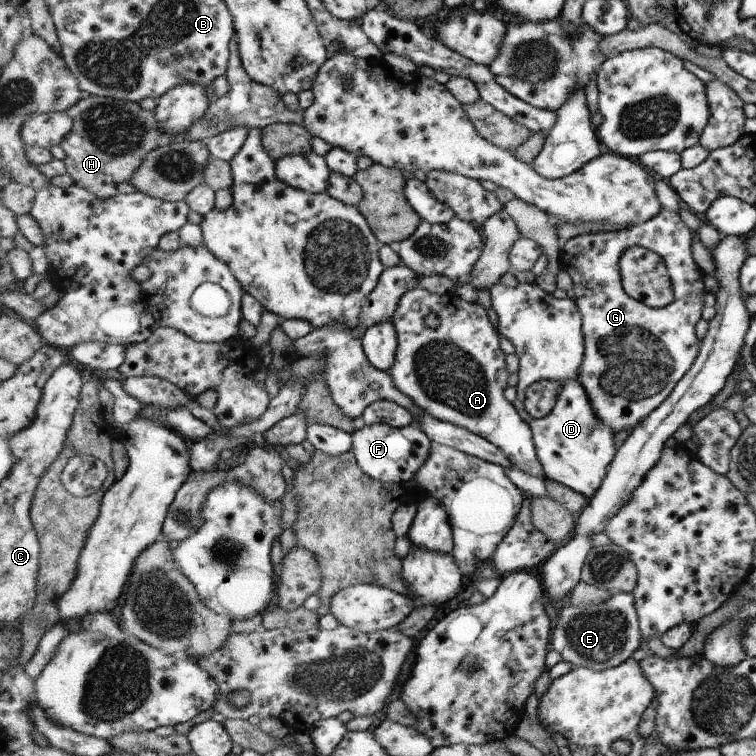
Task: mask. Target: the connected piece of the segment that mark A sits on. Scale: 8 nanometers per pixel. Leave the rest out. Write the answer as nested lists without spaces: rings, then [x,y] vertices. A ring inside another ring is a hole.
[[[418,286],[400,297],[391,321],[397,329],[398,349],[388,372],[398,390],[430,416],[489,439],[505,452],[512,467],[545,479],[532,427],[504,396],[506,356],[500,350],[498,332],[478,301],[462,300],[454,290],[439,295]],[[431,313],[440,321],[436,328],[425,323]]]

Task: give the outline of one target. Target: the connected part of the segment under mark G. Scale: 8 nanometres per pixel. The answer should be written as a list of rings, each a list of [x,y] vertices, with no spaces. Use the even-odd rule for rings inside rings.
[[[663,207],[654,218],[637,225],[630,225],[624,230],[583,233],[572,237],[564,244],[559,256],[561,270],[565,270],[572,277],[572,290],[575,293],[573,301],[577,303],[584,319],[585,358],[582,359],[578,370],[578,380],[585,387],[598,420],[610,426],[614,434],[623,430],[631,433],[653,410],[668,400],[670,393],[680,384],[681,378],[689,372],[694,361],[700,356],[700,347],[694,328],[698,320],[702,318],[706,287],[702,280],[704,276],[698,270],[694,256],[692,256],[692,229],[686,226],[681,215]],[[636,244],[648,246],[665,259],[669,276],[675,283],[676,298],[664,308],[654,309],[638,302],[626,294],[622,286],[621,257],[624,250]]]

